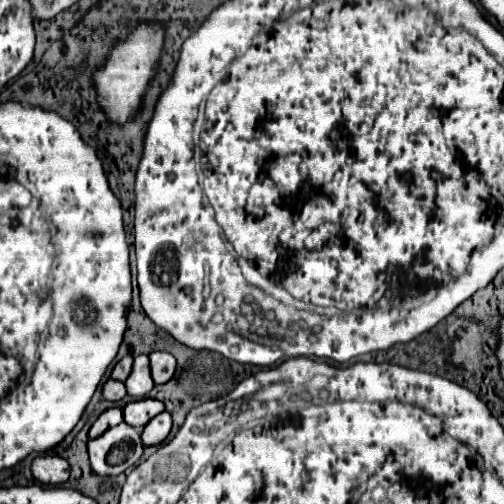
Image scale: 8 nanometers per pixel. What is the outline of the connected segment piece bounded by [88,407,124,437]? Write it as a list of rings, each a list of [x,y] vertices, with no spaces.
[[[112,407],[112,409],[104,411],[104,413],[96,419],[96,423],[92,425],[92,429],[90,429],[88,435],[90,435],[90,437],[98,437],[98,435],[102,435],[106,429],[110,429],[110,427],[122,423],[122,421],[124,421],[122,409],[120,409],[120,407]]]

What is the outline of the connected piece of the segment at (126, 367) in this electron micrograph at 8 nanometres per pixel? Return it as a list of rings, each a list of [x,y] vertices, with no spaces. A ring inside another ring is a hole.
[[[124,357],[124,359],[120,359],[120,361],[116,363],[116,367],[112,369],[112,379],[126,381],[128,375],[130,375],[130,371],[132,371],[132,363],[134,363],[132,357]]]

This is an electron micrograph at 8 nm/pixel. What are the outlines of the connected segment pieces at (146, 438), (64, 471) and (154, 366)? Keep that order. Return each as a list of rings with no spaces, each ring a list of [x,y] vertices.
[[[168,411],[156,415],[144,429],[142,429],[142,441],[144,445],[160,445],[168,437],[172,429],[172,417]]]
[[[40,455],[32,461],[32,475],[44,485],[58,485],[68,481],[70,465],[58,455]]]
[[[166,351],[150,353],[150,369],[154,383],[168,383],[176,373],[176,359]]]

